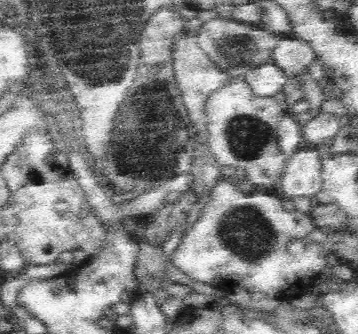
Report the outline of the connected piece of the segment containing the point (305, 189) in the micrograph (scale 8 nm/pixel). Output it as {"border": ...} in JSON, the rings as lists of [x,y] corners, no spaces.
{"border":[[[301,146],[289,160],[281,176],[283,196],[317,196],[323,186],[321,158],[317,148]]]}

